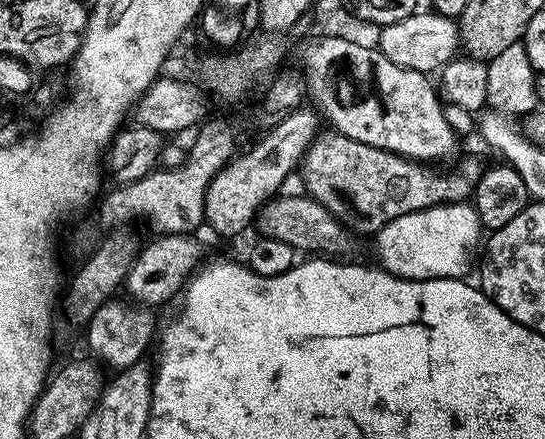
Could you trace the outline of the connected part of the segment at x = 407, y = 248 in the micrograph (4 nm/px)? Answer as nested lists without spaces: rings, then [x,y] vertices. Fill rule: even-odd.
[[[443,203],[430,205],[426,209],[392,219],[377,232],[378,258],[376,258],[376,261],[381,268],[388,270],[389,273],[394,273],[398,277],[409,277],[411,281],[423,281],[424,279],[436,279],[437,277],[461,278],[465,274],[462,272],[466,269],[466,245],[474,245],[478,240],[479,244],[483,237],[484,228],[473,204]]]

